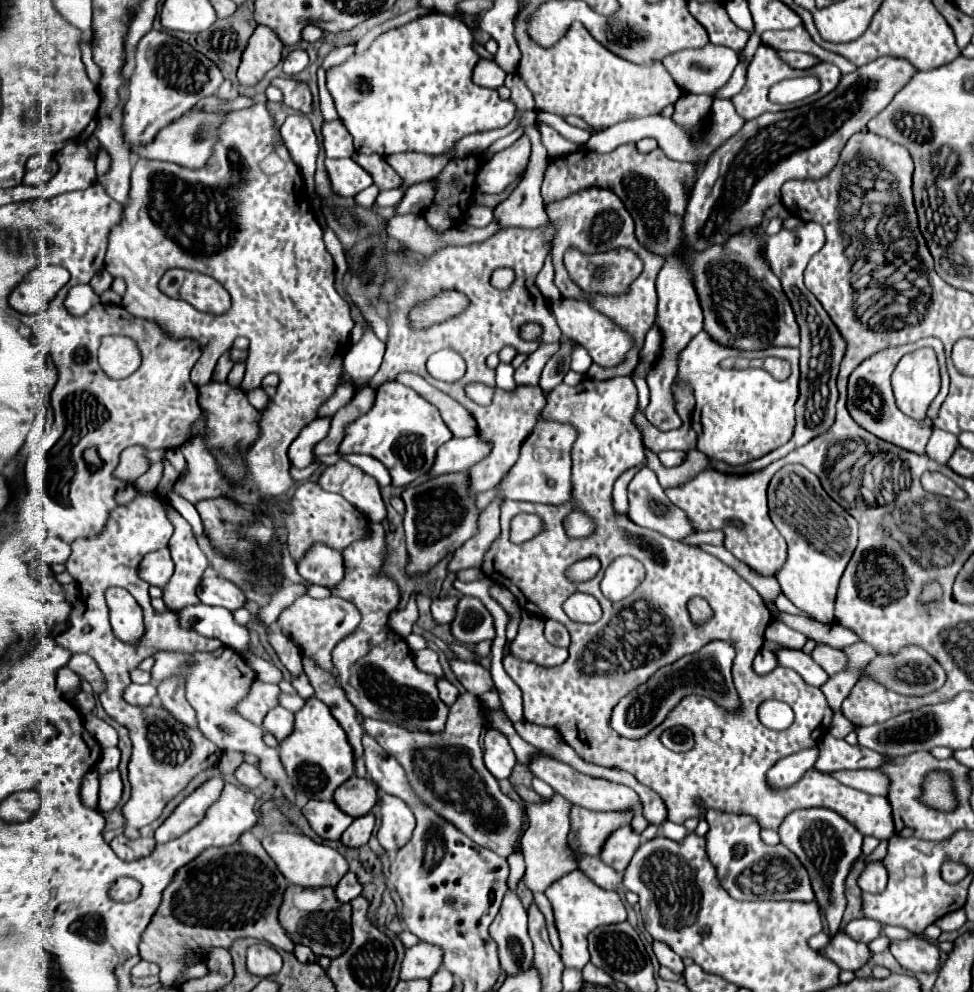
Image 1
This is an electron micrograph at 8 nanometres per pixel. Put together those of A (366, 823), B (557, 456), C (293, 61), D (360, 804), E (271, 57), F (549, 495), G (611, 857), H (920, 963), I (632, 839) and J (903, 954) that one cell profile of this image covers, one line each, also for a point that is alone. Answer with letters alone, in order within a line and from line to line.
A
B F
C
D
E
G I
H J

